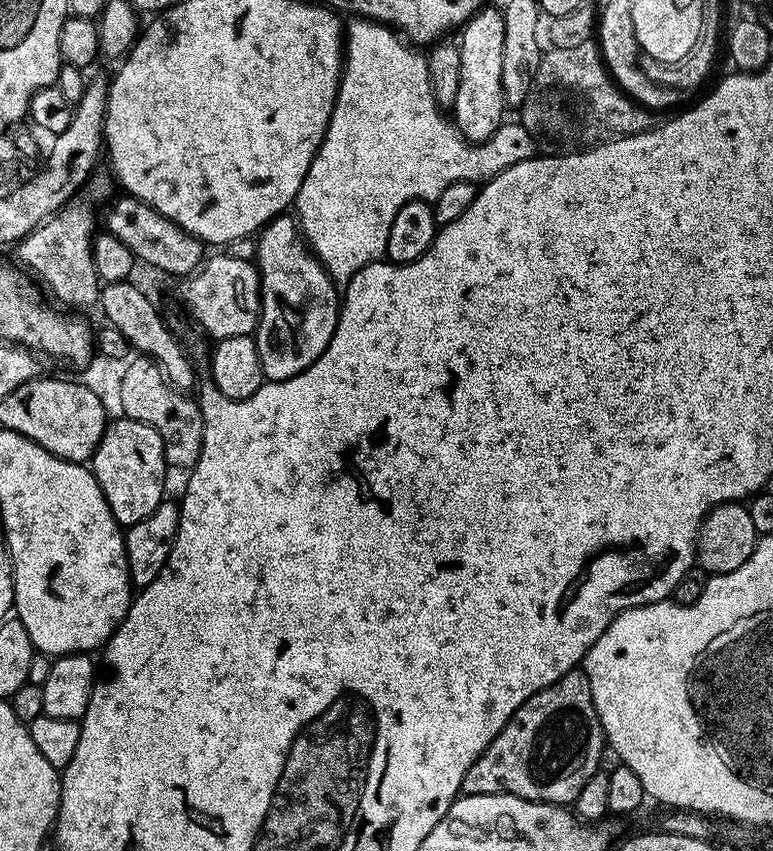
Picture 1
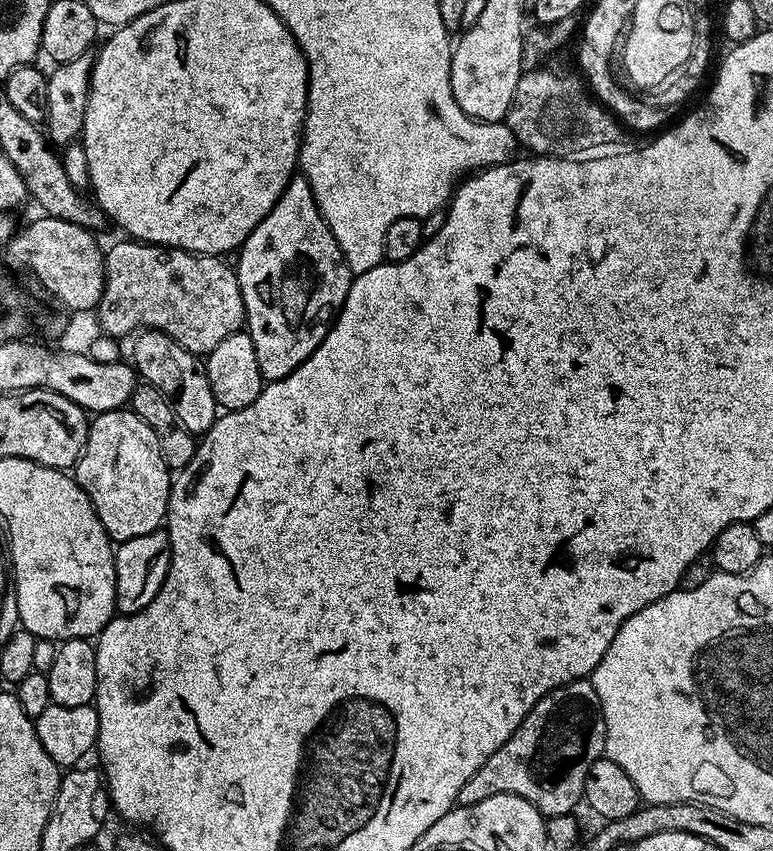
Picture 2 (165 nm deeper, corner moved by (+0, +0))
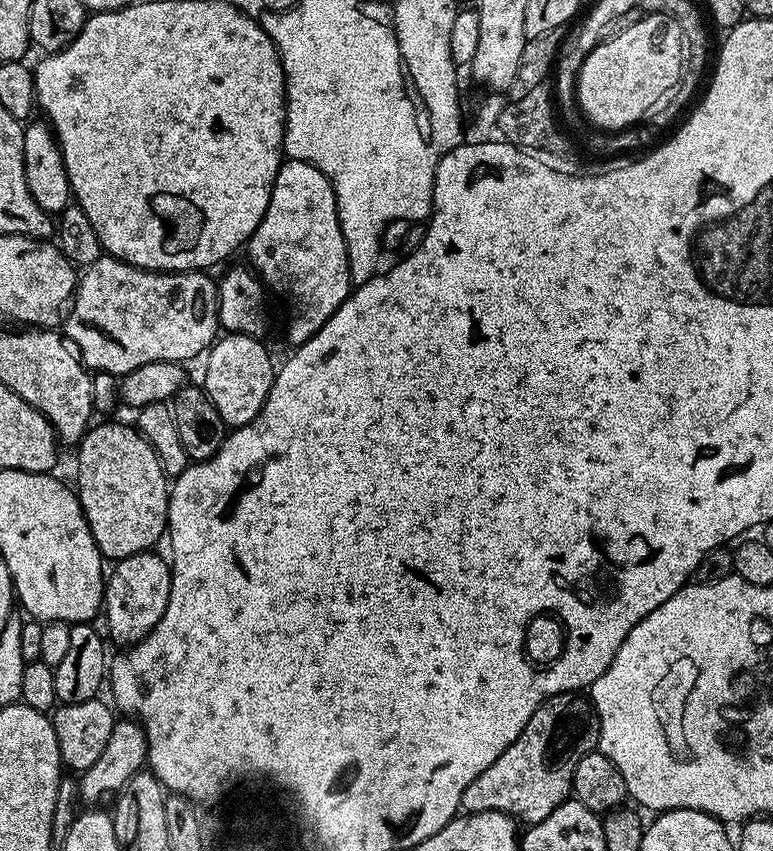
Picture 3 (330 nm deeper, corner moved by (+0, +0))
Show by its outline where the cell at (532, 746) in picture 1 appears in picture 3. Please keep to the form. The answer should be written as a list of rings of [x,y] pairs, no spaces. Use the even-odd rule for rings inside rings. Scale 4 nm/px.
[[[563,692],[549,700],[543,700],[538,710],[534,710],[530,722],[526,722],[522,734],[518,734],[512,745],[493,764],[486,766],[486,770],[482,770],[482,774],[478,774],[478,778],[474,778],[470,786],[466,786],[460,799],[460,807],[468,814],[505,812],[517,821],[525,820],[525,825],[528,826],[542,822],[542,818],[547,818],[553,810],[558,810],[558,806],[562,806],[562,802],[572,796],[574,766],[578,766],[578,762],[582,762],[586,754],[597,751],[599,743],[600,719],[587,695]]]

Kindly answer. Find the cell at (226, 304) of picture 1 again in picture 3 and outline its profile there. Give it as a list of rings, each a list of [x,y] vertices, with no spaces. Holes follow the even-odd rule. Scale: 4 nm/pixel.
[[[102,254],[79,273],[76,291],[62,320],[63,335],[74,345],[85,368],[93,373],[108,372],[112,378],[128,376],[146,362],[189,362],[195,356],[203,357],[221,331],[218,284],[208,275],[204,270],[149,272]]]

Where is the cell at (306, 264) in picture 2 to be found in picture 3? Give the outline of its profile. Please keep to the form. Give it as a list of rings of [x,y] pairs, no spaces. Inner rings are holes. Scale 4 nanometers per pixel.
[[[291,158],[281,163],[274,178],[270,202],[262,222],[248,239],[246,253],[252,261],[251,267],[269,289],[277,288],[288,300],[288,340],[292,346],[305,344],[331,316],[342,306],[342,302],[353,291],[354,285],[348,269],[346,242],[342,238],[342,226],[336,209],[336,195],[332,183],[310,162]]]

